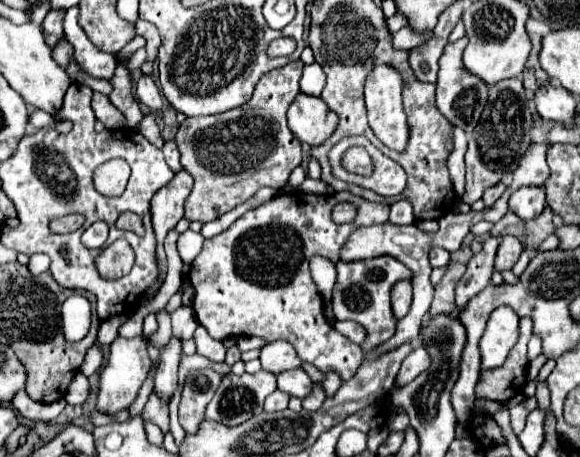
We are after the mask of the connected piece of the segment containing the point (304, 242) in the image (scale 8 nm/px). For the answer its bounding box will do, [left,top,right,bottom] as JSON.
[189,192,389,382]

